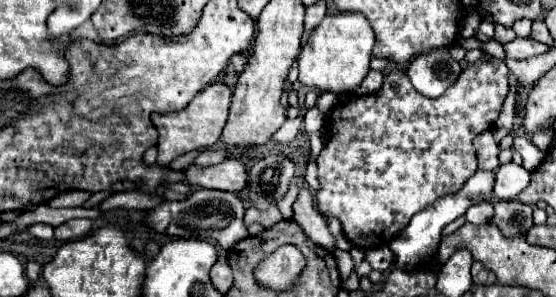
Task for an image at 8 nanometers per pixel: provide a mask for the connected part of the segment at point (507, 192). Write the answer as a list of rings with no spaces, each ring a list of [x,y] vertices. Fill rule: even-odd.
[[[509,162],[509,164],[501,164],[495,170],[495,196],[497,200],[511,200],[517,198],[529,184],[531,180],[531,172],[525,170],[523,166]]]

